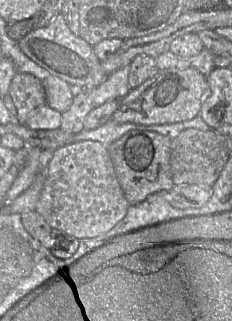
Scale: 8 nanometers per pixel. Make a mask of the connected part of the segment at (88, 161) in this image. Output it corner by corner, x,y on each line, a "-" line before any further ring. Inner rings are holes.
85,140
55,149
35,209
52,229
77,239
93,238
108,232
125,217
130,203
118,182
107,147

